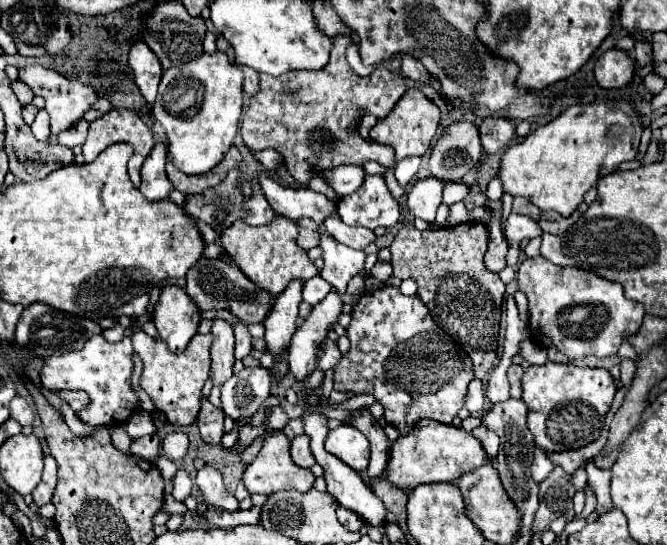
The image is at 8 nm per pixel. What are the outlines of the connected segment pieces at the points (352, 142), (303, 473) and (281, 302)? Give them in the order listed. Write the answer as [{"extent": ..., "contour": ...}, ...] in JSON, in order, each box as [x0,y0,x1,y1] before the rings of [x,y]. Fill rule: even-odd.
[{"extent":[241,37,407,185],"contour":[[[333,37],[333,51],[331,51],[331,61],[327,65],[327,69],[323,71],[299,71],[297,75],[279,75],[279,77],[271,77],[271,75],[259,75],[259,93],[251,99],[251,107],[247,109],[243,123],[241,123],[241,137],[243,143],[247,145],[249,151],[263,151],[263,149],[277,149],[283,159],[285,165],[289,169],[289,173],[303,185],[307,185],[313,177],[323,177],[323,173],[331,167],[339,167],[339,165],[365,165],[367,161],[377,161],[383,167],[395,167],[395,151],[391,151],[391,147],[375,143],[375,141],[367,141],[359,135],[359,129],[351,131],[351,123],[359,121],[365,113],[373,113],[375,117],[387,117],[389,111],[393,109],[393,105],[401,99],[401,95],[405,93],[407,85],[405,79],[401,79],[399,73],[385,69],[385,73],[375,73],[375,77],[361,77],[357,75],[347,59],[345,59],[345,49],[347,43],[351,41],[349,37]]]},{"extent":[243,431,315,493],"contour":[[[271,431],[265,439],[263,439],[263,447],[257,453],[257,457],[253,459],[253,463],[245,469],[243,473],[243,483],[247,487],[247,491],[253,493],[277,493],[281,489],[297,489],[297,491],[309,491],[313,487],[315,475],[309,469],[303,469],[299,465],[293,463],[291,455],[289,455],[289,439],[281,433],[281,431]]]},{"extent":[265,281,303,379],"contour":[[[291,281],[283,293],[277,295],[275,307],[271,315],[265,319],[265,341],[267,341],[267,353],[271,353],[277,361],[271,367],[275,379],[283,379],[289,371],[287,361],[283,359],[283,353],[289,349],[291,337],[297,331],[297,319],[299,319],[299,303],[301,303],[301,289],[303,281]]]}]

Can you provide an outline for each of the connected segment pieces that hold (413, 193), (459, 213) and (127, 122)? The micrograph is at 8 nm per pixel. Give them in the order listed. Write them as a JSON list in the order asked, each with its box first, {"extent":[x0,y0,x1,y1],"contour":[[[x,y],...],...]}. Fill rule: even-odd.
[{"extent":[407,177,443,221],"contour":[[[435,177],[419,179],[407,195],[407,207],[413,217],[421,217],[425,221],[433,221],[437,207],[441,205],[443,181]]]},{"extent":[449,202,467,225],"contour":[[[463,202],[455,203],[449,209],[449,225],[459,225],[467,221],[467,209]]]},{"extent":[83,109,155,187],"contour":[[[111,109],[101,119],[93,121],[89,125],[89,135],[87,135],[87,141],[83,143],[83,157],[85,157],[85,161],[93,161],[105,147],[109,147],[113,143],[129,143],[129,145],[133,145],[135,153],[133,153],[133,157],[129,161],[129,177],[131,177],[133,185],[139,187],[141,185],[141,165],[143,165],[143,161],[147,159],[147,155],[151,153],[151,149],[155,145],[151,129],[141,121],[141,117],[135,111],[129,111],[129,109]]]}]

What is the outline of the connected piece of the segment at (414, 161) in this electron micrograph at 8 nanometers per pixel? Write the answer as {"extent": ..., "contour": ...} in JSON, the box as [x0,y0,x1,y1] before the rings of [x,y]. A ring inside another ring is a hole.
{"extent":[393,157,421,187],"contour":[[[407,157],[407,159],[403,159],[403,161],[397,163],[397,167],[393,169],[393,173],[395,173],[395,177],[397,177],[397,181],[399,181],[401,187],[405,187],[413,179],[413,175],[419,169],[419,163],[421,163],[419,157]]]}

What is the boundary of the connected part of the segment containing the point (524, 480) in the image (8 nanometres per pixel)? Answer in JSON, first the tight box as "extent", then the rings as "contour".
{"extent":[481,399,539,527],"contour":[[[517,399],[495,403],[491,407],[491,411],[483,415],[481,421],[483,421],[485,427],[493,429],[501,437],[495,467],[499,471],[499,477],[501,477],[501,483],[503,483],[505,491],[511,495],[511,499],[515,501],[515,505],[523,513],[523,527],[531,527],[531,521],[533,521],[535,511],[539,507],[539,499],[537,499],[537,483],[533,481],[531,471],[529,471],[529,467],[533,463],[535,441],[533,441],[533,435],[527,429],[527,407],[525,407],[523,401],[517,401]]]}

